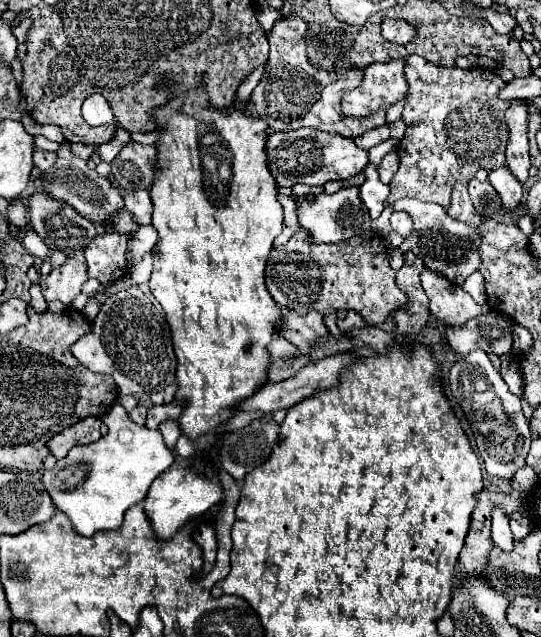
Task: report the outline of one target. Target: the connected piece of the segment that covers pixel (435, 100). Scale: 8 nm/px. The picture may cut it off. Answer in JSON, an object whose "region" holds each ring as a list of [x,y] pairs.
{"region":[[[407,56],[405,58],[405,78],[409,84],[407,96],[405,96],[405,108],[403,108],[403,122],[405,122],[405,136],[399,140],[399,170],[393,176],[389,188],[389,204],[395,204],[399,198],[417,198],[421,202],[435,202],[443,208],[451,202],[451,190],[457,180],[469,182],[469,178],[475,176],[479,168],[493,170],[497,166],[505,164],[505,146],[509,138],[509,130],[503,120],[505,102],[497,98],[497,88],[505,86],[505,82],[493,74],[491,70],[483,68],[469,68],[463,70],[459,66],[455,68],[441,68],[431,64],[429,60],[421,56]]]}

